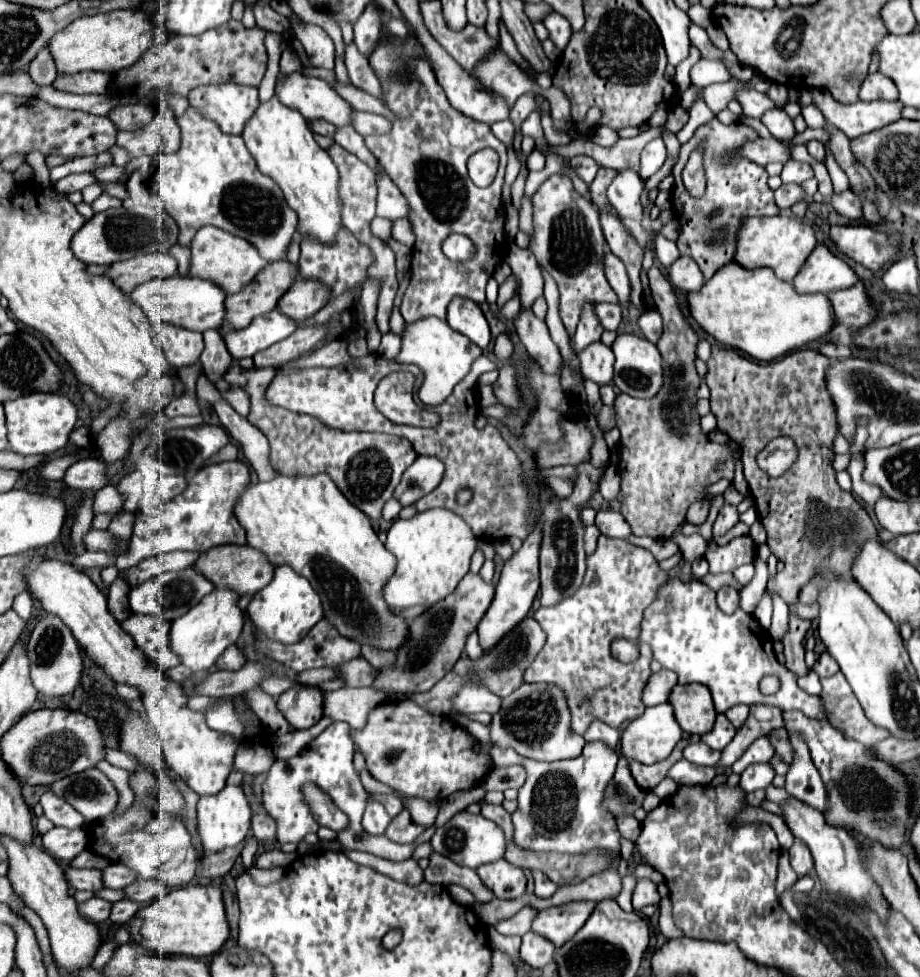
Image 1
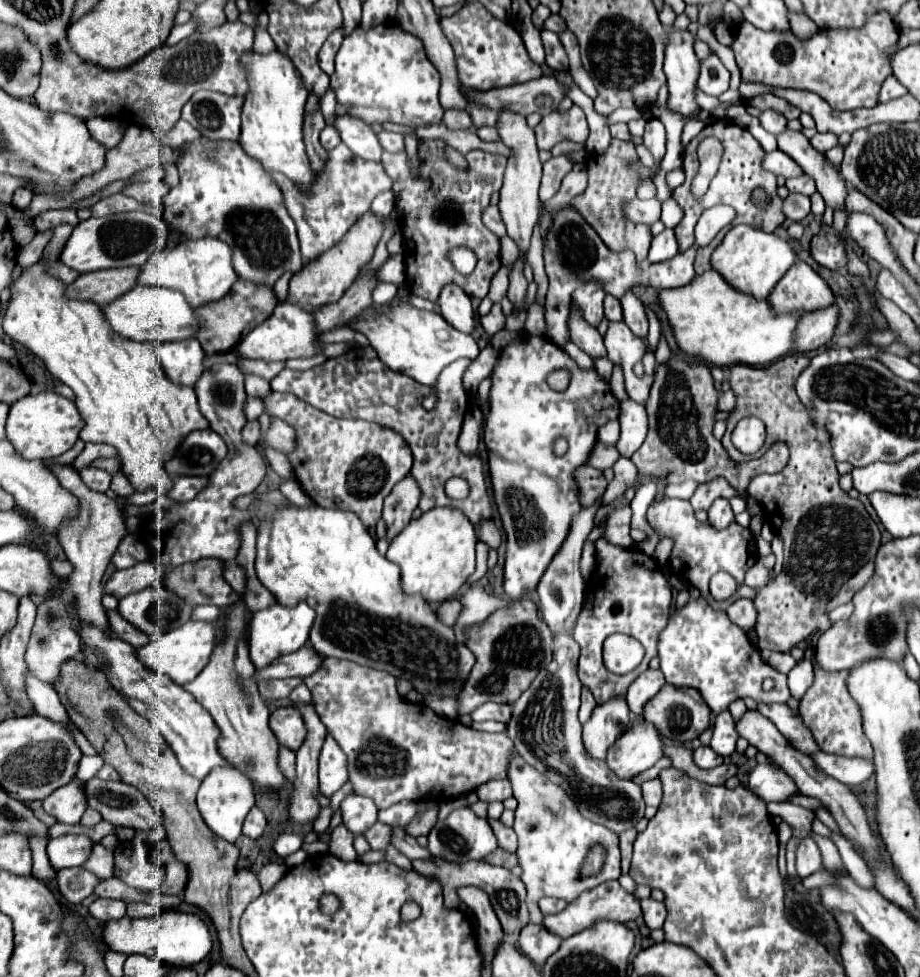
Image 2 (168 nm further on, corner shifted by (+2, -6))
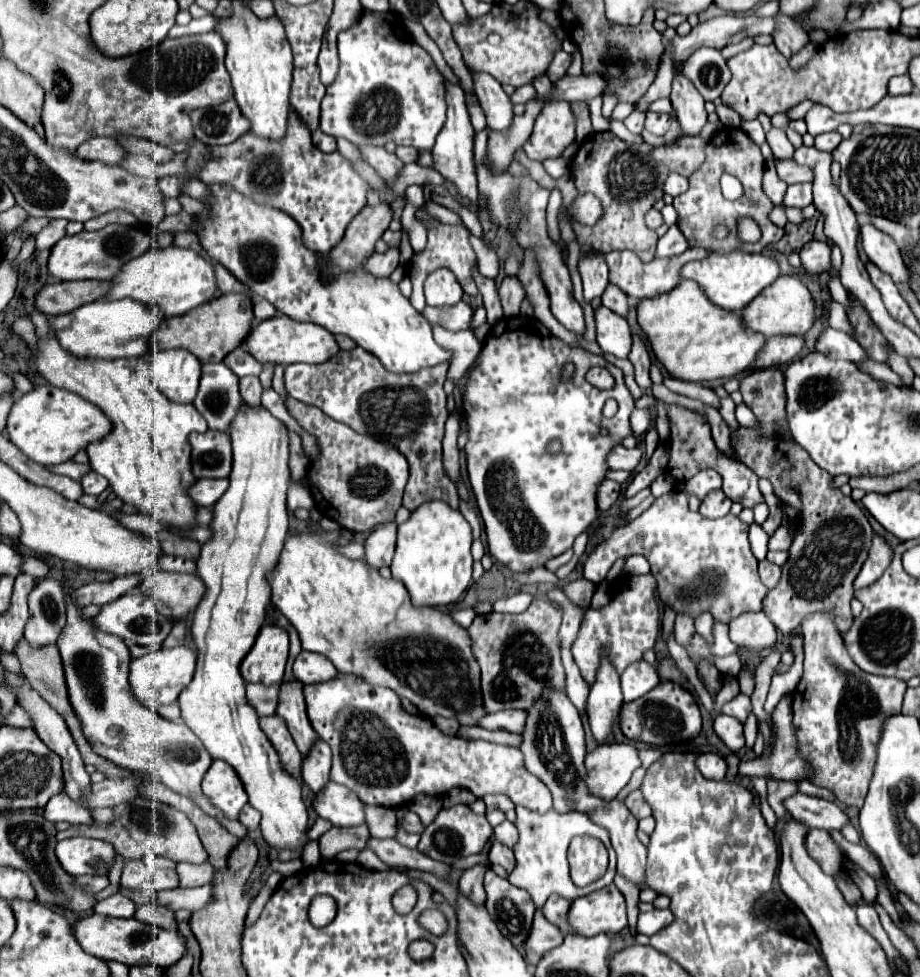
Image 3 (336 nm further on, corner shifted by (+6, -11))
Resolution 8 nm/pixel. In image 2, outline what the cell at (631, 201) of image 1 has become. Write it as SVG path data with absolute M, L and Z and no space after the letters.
M627 200L623 204L623 216L629 222L637 222L637 224L653 224L659 220L661 214L661 204L659 200Z

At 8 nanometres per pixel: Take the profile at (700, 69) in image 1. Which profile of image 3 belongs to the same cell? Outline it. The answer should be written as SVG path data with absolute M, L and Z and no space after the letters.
M701 47L693 55L689 55L677 71L695 85L705 101L719 99L731 75L723 55L717 49L709 47Z

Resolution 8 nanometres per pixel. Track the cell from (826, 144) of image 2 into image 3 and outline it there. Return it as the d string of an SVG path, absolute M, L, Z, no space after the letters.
M831 131L831 133L823 133L823 135L817 135L815 137L815 147L821 149L821 151L833 151L839 143L841 143L841 135L837 131Z

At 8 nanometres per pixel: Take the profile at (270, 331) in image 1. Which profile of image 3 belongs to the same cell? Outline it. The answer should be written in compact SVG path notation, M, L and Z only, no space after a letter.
M277 313L275 317L265 319L251 329L245 351L251 353L259 363L267 363L267 361L279 363L279 365L325 363L339 351L339 345L335 341L335 335L329 333L325 327L319 327L315 323L299 323L299 321L287 319L287 315L283 313Z

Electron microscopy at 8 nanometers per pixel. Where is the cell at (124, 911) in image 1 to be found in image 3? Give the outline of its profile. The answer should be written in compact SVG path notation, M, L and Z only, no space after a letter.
M141 905L135 913L135 919L143 923L151 923L161 929L177 929L175 911L163 907L163 905Z

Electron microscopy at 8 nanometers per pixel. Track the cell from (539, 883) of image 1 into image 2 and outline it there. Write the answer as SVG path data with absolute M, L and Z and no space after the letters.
M541 898L539 900L539 908L541 912L547 916L547 914L555 914L555 912L561 912L567 904L563 904L561 900L555 900L555 898Z

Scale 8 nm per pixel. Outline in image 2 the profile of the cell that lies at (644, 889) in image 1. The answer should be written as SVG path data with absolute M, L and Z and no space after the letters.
M645 898L641 900L641 908L643 908L643 918L645 918L645 924L655 930L655 928L661 928L663 922L665 922L665 916L667 916L667 910L665 910L665 904L655 900L655 898Z

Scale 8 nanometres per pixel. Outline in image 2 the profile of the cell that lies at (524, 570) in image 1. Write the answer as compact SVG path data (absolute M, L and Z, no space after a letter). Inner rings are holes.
M523 336L523 340L511 342L501 352L501 362L493 370L493 386L489 398L491 414L485 424L485 444L489 450L489 472L495 502L507 532L503 592L507 598L521 598L535 592L547 562L551 562L551 554L559 550L559 542L563 542L563 534L567 534L571 518L581 510L575 494L573 470L585 464L591 446L597 442L597 428L619 416L619 402L611 394L609 384L595 370L583 372L565 350L559 350L545 336ZM555 370L567 370L571 374L571 382L565 392L555 392L547 384L547 376ZM557 438L565 438L569 444L569 450L563 456L553 452Z

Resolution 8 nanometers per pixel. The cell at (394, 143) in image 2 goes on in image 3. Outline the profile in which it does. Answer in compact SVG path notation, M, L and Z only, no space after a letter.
M397 147L395 155L403 161L403 163L415 163L419 159L419 151L415 147Z

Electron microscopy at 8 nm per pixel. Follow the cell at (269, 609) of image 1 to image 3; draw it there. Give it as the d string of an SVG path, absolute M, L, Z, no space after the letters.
M263 625L247 657L241 661L245 683L275 685L283 681L289 657L289 635L277 625Z

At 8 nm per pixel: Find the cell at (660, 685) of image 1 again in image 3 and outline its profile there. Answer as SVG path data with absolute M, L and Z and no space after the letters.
M639 659L637 663L627 665L627 669L621 673L621 689L623 689L625 701L643 697L647 691L657 687L659 681L661 679L657 675L657 669L647 661Z

